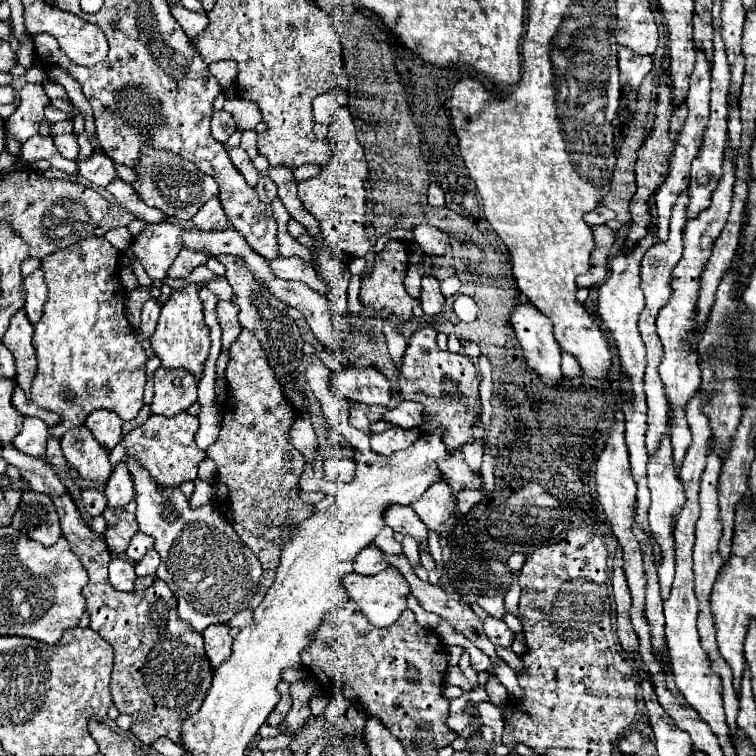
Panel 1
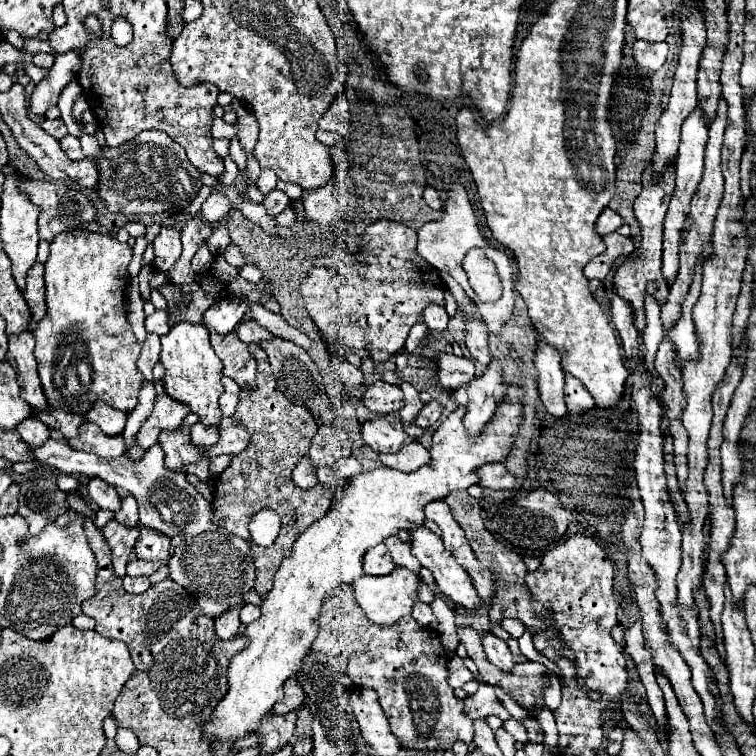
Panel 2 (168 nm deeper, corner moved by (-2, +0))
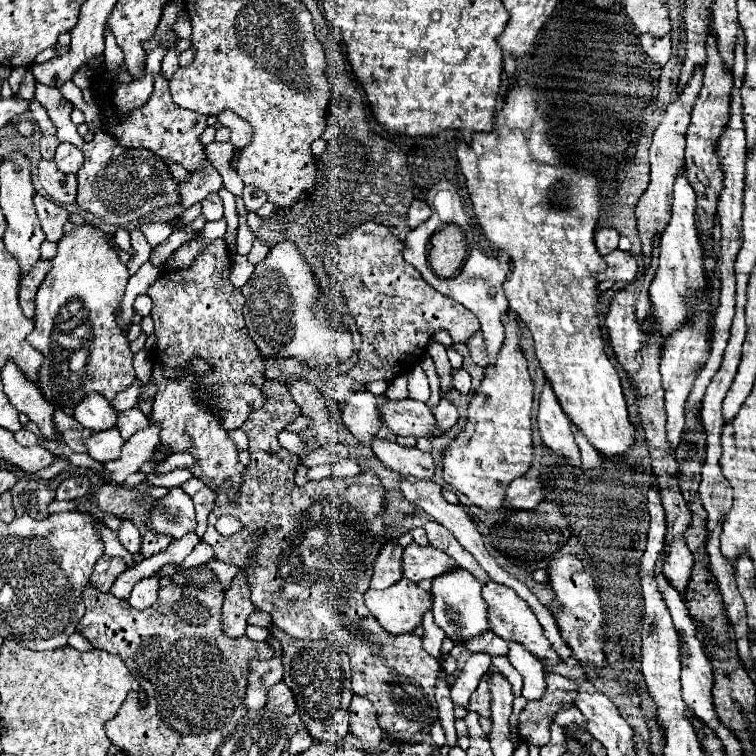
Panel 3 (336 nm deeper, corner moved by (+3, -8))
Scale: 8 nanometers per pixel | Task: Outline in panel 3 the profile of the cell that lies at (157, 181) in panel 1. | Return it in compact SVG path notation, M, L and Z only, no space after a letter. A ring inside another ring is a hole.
M98 131L90 143L84 143L82 153L84 165L78 171L76 203L108 225L120 227L160 207L174 207L182 201L180 185L172 177L164 159L146 149L120 147L112 135Z

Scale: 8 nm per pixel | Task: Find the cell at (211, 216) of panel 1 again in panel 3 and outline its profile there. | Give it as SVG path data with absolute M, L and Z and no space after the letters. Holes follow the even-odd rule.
M212 193L202 201L202 217L206 221L222 219L222 199L218 193Z

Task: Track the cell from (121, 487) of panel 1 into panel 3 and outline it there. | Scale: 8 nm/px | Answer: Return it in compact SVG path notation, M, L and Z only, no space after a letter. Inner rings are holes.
M122 521L120 529L118 529L118 539L120 543L130 551L130 553L138 553L140 551L140 531L132 521Z

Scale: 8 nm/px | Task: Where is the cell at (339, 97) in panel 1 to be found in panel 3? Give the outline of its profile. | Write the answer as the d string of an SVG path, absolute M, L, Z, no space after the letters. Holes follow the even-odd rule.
M328 117L328 123L326 123L326 129L322 133L322 139L330 141L330 139L336 139L340 135L340 123L334 119L334 117Z

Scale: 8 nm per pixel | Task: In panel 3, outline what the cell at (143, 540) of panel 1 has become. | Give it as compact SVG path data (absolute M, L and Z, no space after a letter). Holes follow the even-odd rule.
M146 531L144 539L142 539L140 555L142 555L142 557L150 557L150 555L156 555L156 553L164 551L164 549L170 545L170 541L172 541L172 537L170 537L170 535L158 535L158 533Z

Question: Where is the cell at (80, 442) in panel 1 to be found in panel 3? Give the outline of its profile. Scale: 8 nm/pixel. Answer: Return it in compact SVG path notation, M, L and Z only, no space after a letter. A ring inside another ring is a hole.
M112 427L108 431L100 431L100 433L92 433L86 439L86 447L88 447L88 455L100 463L106 461L114 461L120 457L120 449L124 445L124 439L120 437L118 429Z

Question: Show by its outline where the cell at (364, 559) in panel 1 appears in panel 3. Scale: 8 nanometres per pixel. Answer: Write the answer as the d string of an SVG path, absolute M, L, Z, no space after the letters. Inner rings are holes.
M386 543L382 547L370 579L372 589L386 589L402 577L402 551L404 549L398 543Z

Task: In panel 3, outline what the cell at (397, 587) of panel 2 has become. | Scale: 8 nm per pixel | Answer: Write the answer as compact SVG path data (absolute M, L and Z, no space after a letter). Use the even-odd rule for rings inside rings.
M400 579L384 591L368 589L364 603L388 633L400 635L420 625L422 615L432 605L432 597L418 583Z

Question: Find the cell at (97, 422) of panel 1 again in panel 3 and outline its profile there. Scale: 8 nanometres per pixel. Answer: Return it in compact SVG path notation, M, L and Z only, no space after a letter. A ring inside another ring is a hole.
M90 393L78 405L78 409L74 411L74 417L82 427L96 431L96 433L114 427L114 421L116 421L116 413L114 413L112 405L98 393Z

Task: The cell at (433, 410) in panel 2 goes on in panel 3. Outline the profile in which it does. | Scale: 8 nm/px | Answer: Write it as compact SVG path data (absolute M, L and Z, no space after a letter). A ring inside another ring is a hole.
M440 399L440 403L432 409L432 413L434 413L434 419L436 419L436 427L442 429L442 431L450 429L458 421L456 407L446 399Z

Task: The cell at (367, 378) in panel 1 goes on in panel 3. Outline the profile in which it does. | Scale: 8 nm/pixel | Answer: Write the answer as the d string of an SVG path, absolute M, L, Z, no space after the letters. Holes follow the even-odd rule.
M384 399L380 405L382 421L394 435L412 435L412 437L434 437L442 435L442 431L434 429L434 417L426 403L414 399L392 401Z

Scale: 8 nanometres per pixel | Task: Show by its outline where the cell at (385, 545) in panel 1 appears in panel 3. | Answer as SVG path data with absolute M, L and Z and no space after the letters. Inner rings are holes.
M410 543L402 555L404 577L414 583L420 583L422 579L438 577L450 571L452 567L456 567L456 561L452 561L446 553L434 549L432 545L420 547L416 543Z

